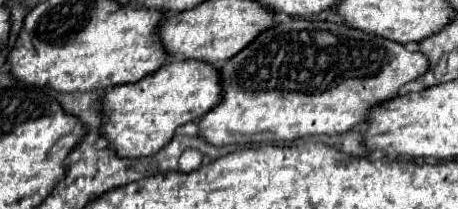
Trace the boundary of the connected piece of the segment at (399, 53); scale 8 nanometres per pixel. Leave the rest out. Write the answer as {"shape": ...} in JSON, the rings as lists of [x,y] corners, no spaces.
{"shape":[[[293,18],[265,30],[259,38],[231,60],[223,62],[221,84],[223,100],[199,122],[199,134],[213,146],[293,142],[313,134],[343,134],[369,120],[371,108],[399,96],[401,86],[423,76],[429,60],[421,52],[407,50],[403,44],[367,34],[345,24],[327,20]]]}

